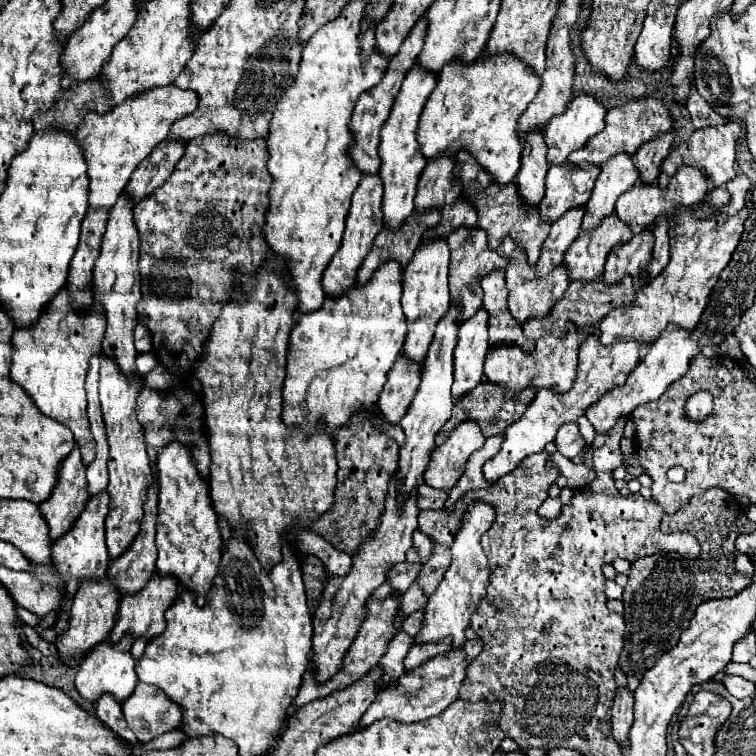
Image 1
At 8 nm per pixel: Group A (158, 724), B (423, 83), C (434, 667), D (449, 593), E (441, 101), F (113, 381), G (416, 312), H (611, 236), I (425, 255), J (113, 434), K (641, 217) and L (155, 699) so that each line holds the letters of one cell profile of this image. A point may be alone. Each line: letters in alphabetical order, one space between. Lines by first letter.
A L
B
C
D
E
F J
G I
H
K

